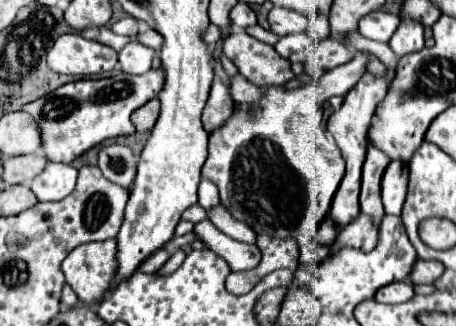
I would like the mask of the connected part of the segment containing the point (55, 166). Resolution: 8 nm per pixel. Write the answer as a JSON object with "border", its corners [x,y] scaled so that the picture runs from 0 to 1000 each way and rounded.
{"border":[[[107,500],[68,561],[68,586],[86,617],[134,617],[160,580],[169,555],[169,518],[143,500]]]}

